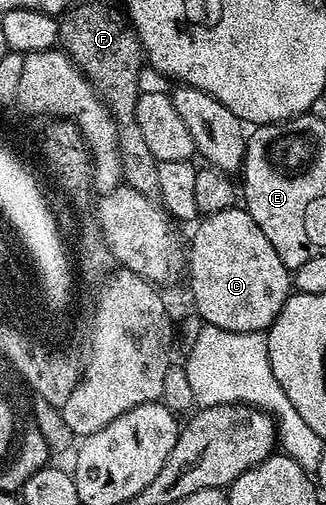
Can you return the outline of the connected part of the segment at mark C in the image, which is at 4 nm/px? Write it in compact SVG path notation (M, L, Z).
M240 205L222 209L222 213L203 216L195 227L192 247L190 243L186 251L186 283L188 279L192 286L192 303L197 313L204 318L203 322L207 326L227 331L267 332L278 317L282 305L293 294L294 279L290 269L282 265L282 257L274 253L274 245L270 245L266 233L258 229L254 217L250 217L250 213Z

